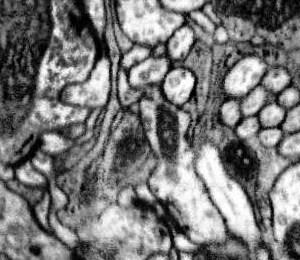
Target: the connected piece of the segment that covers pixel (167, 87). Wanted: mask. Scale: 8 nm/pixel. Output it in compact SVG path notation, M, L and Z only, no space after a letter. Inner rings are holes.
M171 68L161 84L165 100L169 100L175 106L183 106L195 88L195 76L187 68Z

